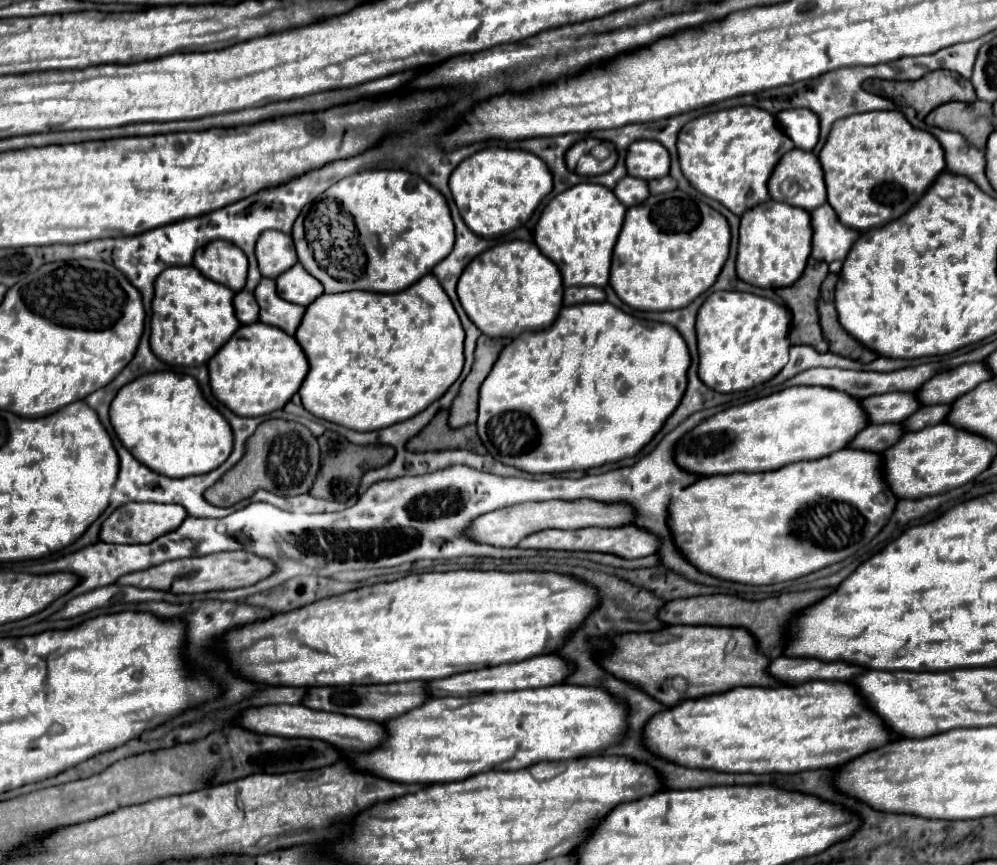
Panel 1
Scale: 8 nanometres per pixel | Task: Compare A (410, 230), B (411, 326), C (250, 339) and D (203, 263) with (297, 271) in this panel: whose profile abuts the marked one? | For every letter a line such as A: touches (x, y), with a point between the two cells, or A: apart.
A: touches (311, 275)
B: touches (315, 299)
C: apart
D: apart

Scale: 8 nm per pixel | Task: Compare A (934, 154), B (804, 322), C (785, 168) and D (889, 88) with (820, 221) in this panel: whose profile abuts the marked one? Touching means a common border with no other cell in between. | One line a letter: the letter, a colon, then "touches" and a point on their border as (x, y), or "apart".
A: touches (840, 220)
B: touches (819, 260)
C: touches (818, 205)
D: apart

